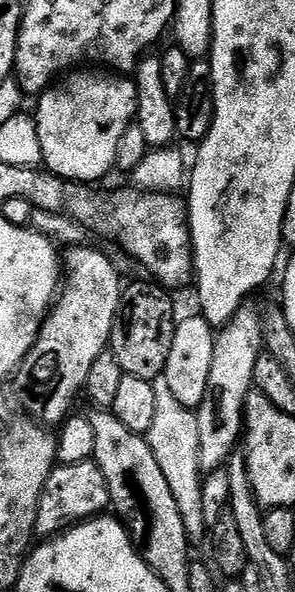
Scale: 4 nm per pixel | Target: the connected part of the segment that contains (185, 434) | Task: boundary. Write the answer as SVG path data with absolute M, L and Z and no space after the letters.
M162 374L152 381L155 392L155 418L145 439L152 447L152 453L168 487L175 496L176 507L180 510L180 517L184 522L185 533L193 542L198 543L207 536L208 526L205 523L202 502L202 470L199 467L200 431L197 414L187 405L180 403L172 393L170 380Z

